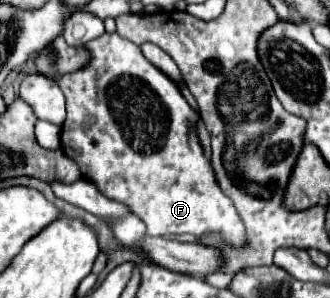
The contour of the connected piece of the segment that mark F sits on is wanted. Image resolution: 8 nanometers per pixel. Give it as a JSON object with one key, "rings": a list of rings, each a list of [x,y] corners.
{"rings":[[[104,33],[86,43],[86,47],[92,53],[92,61],[84,69],[56,81],[66,97],[68,113],[62,125],[62,149],[78,163],[82,177],[90,179],[108,199],[126,203],[126,207],[146,223],[146,233],[152,237],[178,233],[202,237],[206,233],[222,233],[230,245],[242,247],[246,241],[244,225],[230,199],[218,187],[212,163],[206,159],[196,135],[200,115],[188,105],[178,85],[156,69],[138,45],[118,37],[118,33]]]}

